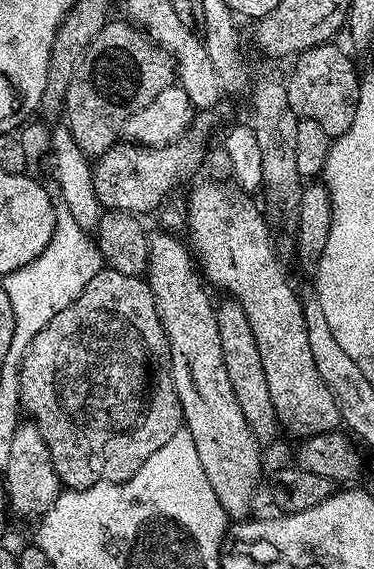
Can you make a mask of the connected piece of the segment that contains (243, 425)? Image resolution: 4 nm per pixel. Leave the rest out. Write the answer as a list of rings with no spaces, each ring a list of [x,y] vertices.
[[[158,231],[158,234],[155,232],[151,236],[144,280],[150,285],[156,299],[160,323],[170,344],[170,374],[174,380],[174,390],[182,408],[184,428],[192,435],[192,443],[196,443],[196,455],[200,455],[204,475],[208,475],[208,483],[212,491],[216,491],[216,499],[220,499],[220,507],[224,507],[227,518],[246,519],[251,516],[250,504],[254,501],[258,480],[262,477],[262,457],[258,454],[260,442],[254,438],[253,431],[248,427],[244,411],[240,411],[240,403],[228,379],[228,367],[224,367],[224,351],[220,351],[220,331],[216,331],[215,302],[210,302],[210,297],[206,294],[207,286],[196,270],[191,252],[174,237],[177,236],[170,231]]]

